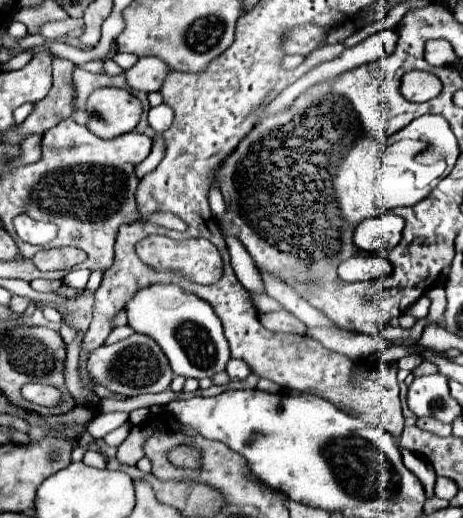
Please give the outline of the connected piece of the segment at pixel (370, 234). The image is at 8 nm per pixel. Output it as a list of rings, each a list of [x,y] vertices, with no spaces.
[[[392,212],[376,218],[366,218],[356,226],[354,244],[366,252],[392,250],[402,240],[402,230],[404,220]]]

